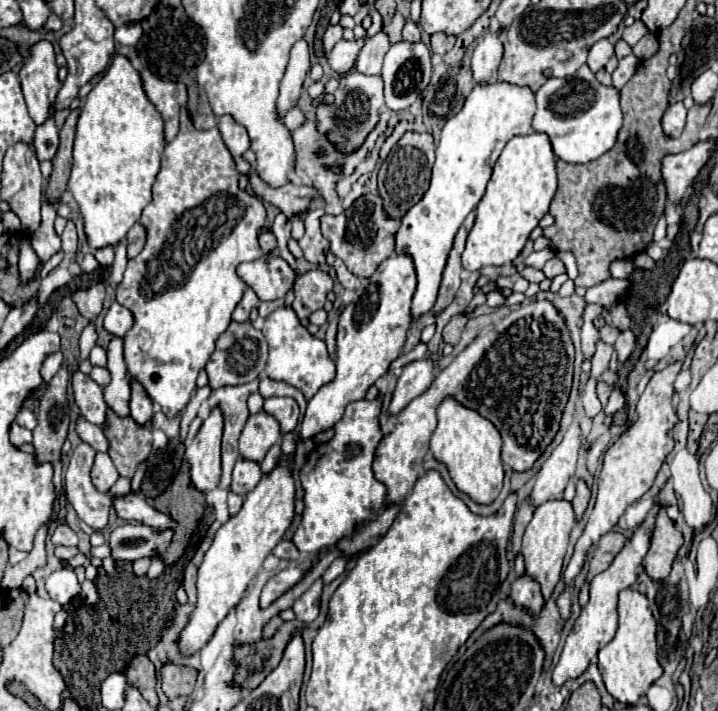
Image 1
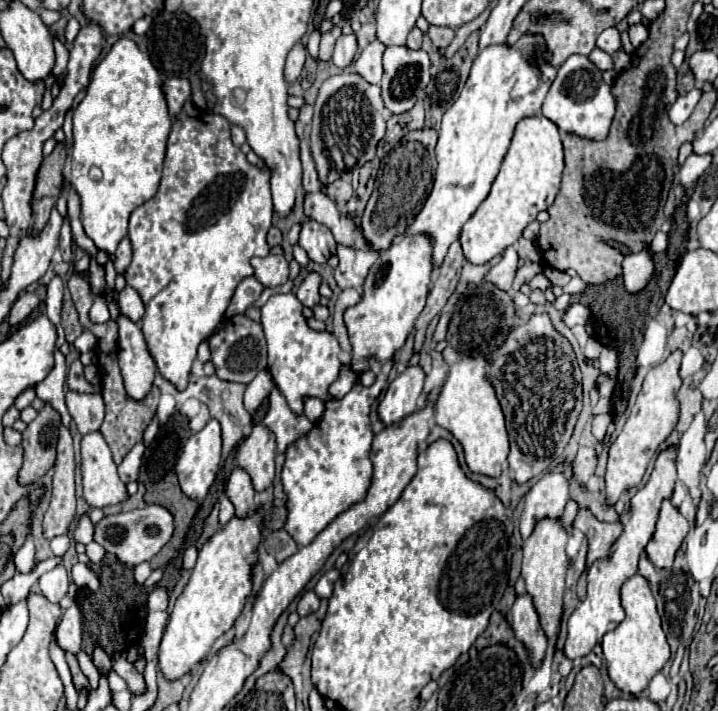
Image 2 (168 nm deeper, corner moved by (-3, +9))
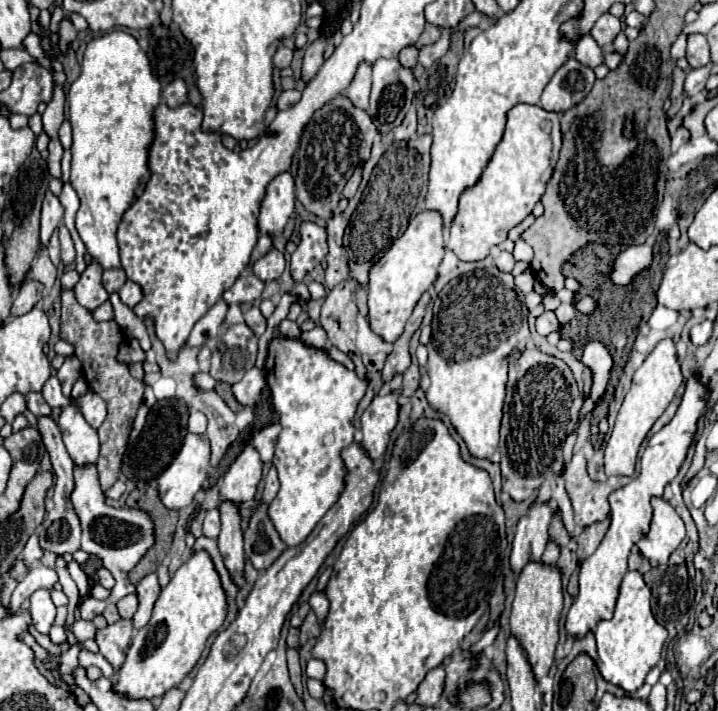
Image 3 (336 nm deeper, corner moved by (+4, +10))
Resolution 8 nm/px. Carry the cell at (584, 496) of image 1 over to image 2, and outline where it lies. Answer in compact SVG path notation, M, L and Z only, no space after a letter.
M581 509L577 513L577 519L573 523L589 541L589 553L587 553L587 567L593 565L593 561L607 557L609 547L617 541L617 537L623 531L621 523L601 523L597 521L587 509Z

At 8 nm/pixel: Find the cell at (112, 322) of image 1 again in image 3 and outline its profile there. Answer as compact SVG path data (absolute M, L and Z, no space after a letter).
M130 280L118 290L118 294L120 294L120 300L122 300L128 308L134 308L134 306L142 300L142 290L140 290L140 286L134 284L134 282L130 282Z

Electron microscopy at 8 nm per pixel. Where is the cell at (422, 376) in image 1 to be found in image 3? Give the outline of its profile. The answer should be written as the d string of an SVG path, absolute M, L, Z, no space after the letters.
M400 390L388 392L386 396L376 394L372 404L362 414L362 432L364 432L362 446L374 458L376 466L378 466L378 462L382 462L382 456L390 442L390 434L392 434L394 426L398 424L400 394L402 394Z

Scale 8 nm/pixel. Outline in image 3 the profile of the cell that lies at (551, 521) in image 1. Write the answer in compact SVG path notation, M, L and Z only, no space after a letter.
M528 562L518 574L516 596L510 614L510 628L514 636L522 642L536 678L548 674L554 662L554 650L558 644L558 620L562 612L562 582L556 566L544 562Z

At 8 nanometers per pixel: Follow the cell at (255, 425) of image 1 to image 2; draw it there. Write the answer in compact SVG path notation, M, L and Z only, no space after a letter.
M255 425L237 453L237 465L251 477L255 491L265 491L275 477L275 437L263 425Z

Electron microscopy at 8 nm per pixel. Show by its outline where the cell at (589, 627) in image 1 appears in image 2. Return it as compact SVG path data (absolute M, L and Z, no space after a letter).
M675 445L663 449L657 455L657 461L655 461L655 467L653 467L653 473L651 473L647 485L643 489L639 489L631 499L629 521L625 523L619 539L611 545L611 549L609 549L611 555L607 559L595 561L589 567L589 571L587 571L587 597L575 607L573 615L569 617L569 635L567 635L567 643L565 643L565 655L569 659L579 659L579 657L591 653L591 649L601 641L601 637L607 631L615 629L625 619L625 611L623 611L621 599L619 599L619 589L629 577L633 577L637 573L639 555L655 533L655 521L659 515L661 501L669 499L673 493L673 487L677 481L675 459L677 459L677 447Z

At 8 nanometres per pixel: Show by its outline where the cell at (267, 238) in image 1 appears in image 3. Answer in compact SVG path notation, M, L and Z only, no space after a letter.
M260 236L260 238L258 238L258 244L256 244L254 252L252 252L252 262L250 262L250 266L254 264L254 260L262 258L270 248L272 248L272 236Z

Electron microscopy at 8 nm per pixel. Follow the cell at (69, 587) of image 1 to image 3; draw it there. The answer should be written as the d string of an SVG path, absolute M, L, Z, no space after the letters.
M40 588L30 596L30 614L32 614L34 628L46 636L48 636L54 616L56 616L56 606L54 606L50 594L52 594L50 588Z

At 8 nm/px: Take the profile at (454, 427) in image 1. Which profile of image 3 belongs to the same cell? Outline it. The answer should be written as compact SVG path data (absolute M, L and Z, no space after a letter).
M496 266L474 270L450 280L434 300L434 328L428 342L426 364L430 388L426 390L426 400L436 412L448 416L450 424L462 436L468 452L474 458L492 458L492 454L498 450L508 362L520 356L530 338L526 314L528 310L524 306L524 294L514 286L512 274L502 274Z

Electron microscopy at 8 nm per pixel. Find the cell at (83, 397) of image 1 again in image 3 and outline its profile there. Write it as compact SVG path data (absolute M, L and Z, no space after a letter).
M68 356L62 364L62 368L56 372L60 384L62 384L62 392L68 396L78 380L78 376L82 374L82 368L80 368L80 360L76 360L76 356Z

